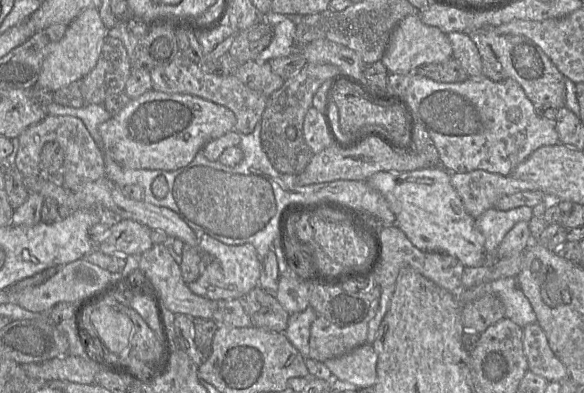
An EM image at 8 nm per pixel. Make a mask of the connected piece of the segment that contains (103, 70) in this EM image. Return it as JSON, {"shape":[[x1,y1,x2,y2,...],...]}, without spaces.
{"shape":[[107,35,95,67,86,76,55,91,53,101,59,105,73,108,82,108,90,104,103,104,106,98,125,91,130,71,131,64,123,43,119,39]]}

